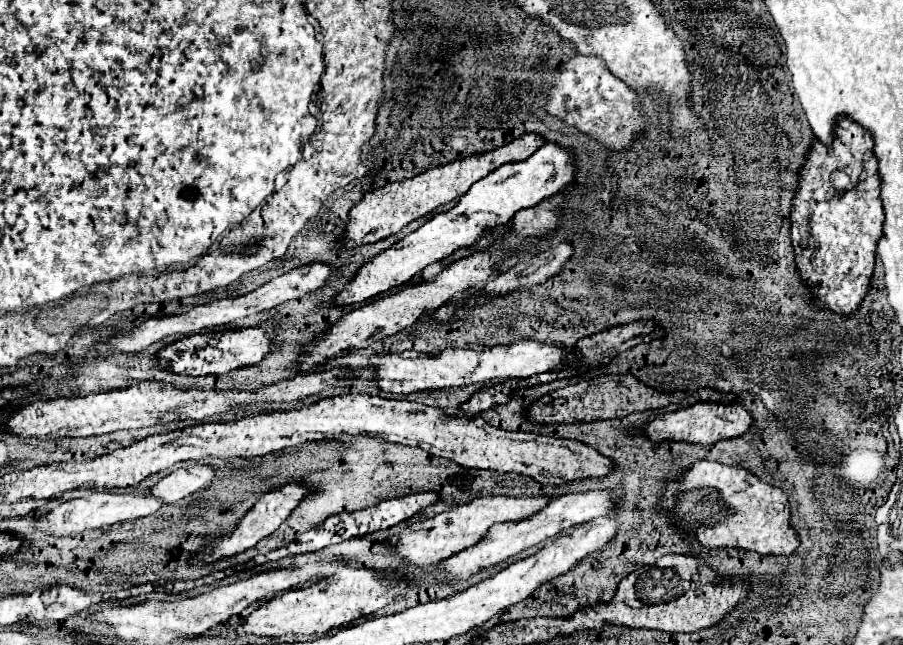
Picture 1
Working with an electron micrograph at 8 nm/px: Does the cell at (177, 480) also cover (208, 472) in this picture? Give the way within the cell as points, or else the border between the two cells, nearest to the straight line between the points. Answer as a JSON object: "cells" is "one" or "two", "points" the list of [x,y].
{"cells":"one","points":[[200,481]]}

